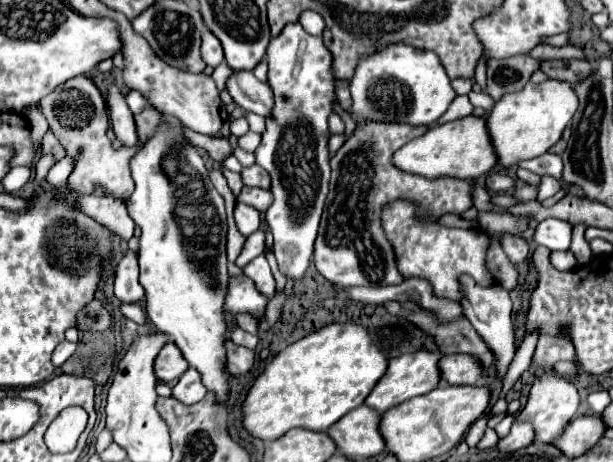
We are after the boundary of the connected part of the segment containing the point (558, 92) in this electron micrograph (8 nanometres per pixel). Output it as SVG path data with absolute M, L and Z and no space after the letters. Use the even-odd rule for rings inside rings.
M545 80L541 84L529 82L527 88L497 100L485 120L497 154L497 166L505 170L517 168L521 160L531 160L545 154L561 138L563 128L571 122L577 106L579 102L571 84L559 84L557 80Z

